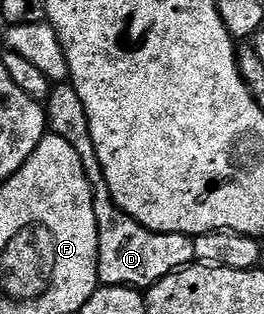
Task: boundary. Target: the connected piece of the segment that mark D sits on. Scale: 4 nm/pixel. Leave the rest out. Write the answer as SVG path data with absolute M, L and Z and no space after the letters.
M70 82L56 83L45 102L45 111L50 135L65 138L65 142L69 142L73 150L77 150L81 157L81 166L85 166L85 178L89 178L91 183L99 235L100 285L146 290L161 278L188 267L195 260L195 241L192 237L154 232L116 208L99 165L93 138L89 134L89 118L85 118L85 106L81 106L81 98L75 87Z

